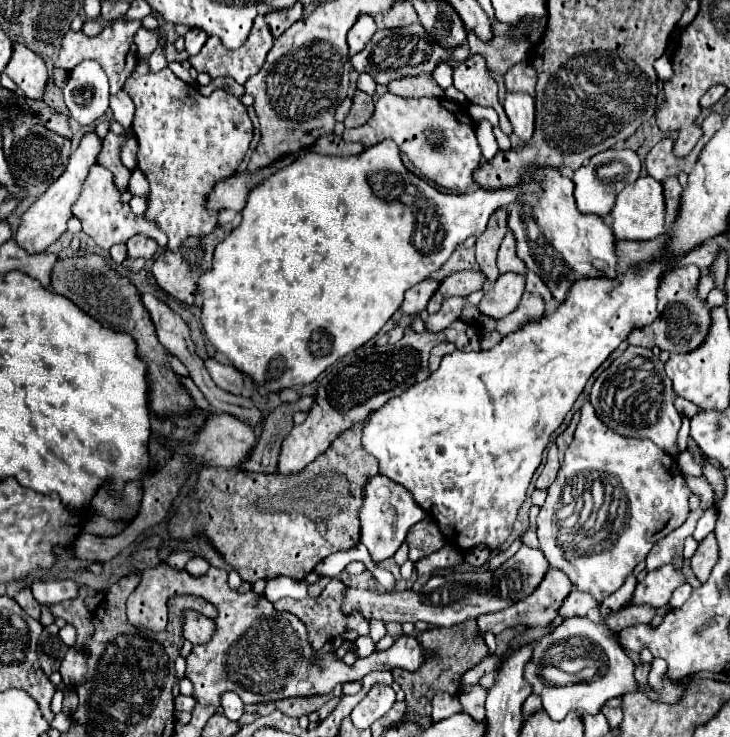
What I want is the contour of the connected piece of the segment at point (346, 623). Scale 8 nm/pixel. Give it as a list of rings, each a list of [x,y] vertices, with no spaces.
[[[331,580],[321,596],[317,598],[281,598],[273,606],[279,612],[293,612],[297,618],[303,620],[309,632],[309,642],[313,650],[319,650],[325,642],[333,640],[347,628],[355,628],[359,622],[359,616],[343,616],[339,612],[341,604],[341,592],[345,586],[339,580]]]

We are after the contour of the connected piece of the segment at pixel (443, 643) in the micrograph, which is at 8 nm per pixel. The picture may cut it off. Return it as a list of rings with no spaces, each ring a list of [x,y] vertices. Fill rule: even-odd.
[[[467,620],[451,628],[435,628],[431,632],[423,632],[417,640],[427,648],[437,648],[437,656],[433,656],[431,662],[423,664],[417,672],[405,672],[395,668],[391,674],[393,680],[405,690],[407,710],[423,716],[423,714],[431,714],[431,698],[435,696],[435,692],[447,692],[447,694],[459,692],[461,676],[485,658],[487,644],[483,638],[479,638],[479,628],[475,620]]]

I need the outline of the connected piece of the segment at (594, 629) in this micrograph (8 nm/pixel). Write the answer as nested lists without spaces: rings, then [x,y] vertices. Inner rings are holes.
[[[575,616],[575,618],[567,618],[561,626],[557,626],[553,634],[537,640],[535,644],[535,652],[533,652],[533,660],[529,662],[529,666],[525,668],[525,678],[529,680],[529,684],[533,686],[533,692],[539,694],[543,698],[543,710],[549,714],[551,720],[563,720],[569,710],[579,710],[581,714],[597,714],[607,700],[611,698],[621,698],[625,694],[631,694],[631,692],[645,692],[651,700],[657,700],[657,702],[667,702],[667,704],[675,704],[683,698],[683,692],[687,690],[687,686],[695,680],[693,676],[685,678],[685,680],[671,680],[667,674],[663,674],[663,688],[657,692],[653,690],[649,684],[637,684],[635,678],[633,678],[633,670],[635,670],[635,664],[633,660],[625,654],[623,646],[619,646],[619,640],[617,636],[603,624],[595,624],[591,622],[589,618],[581,618],[581,616]],[[557,628],[565,628],[565,630],[557,630]],[[573,636],[581,636],[589,642],[595,642],[595,645],[599,646],[603,652],[609,658],[609,672],[605,676],[595,676],[591,682],[581,682],[581,684],[569,684],[565,688],[547,688],[549,682],[545,682],[539,674],[537,674],[537,668],[539,668],[539,660],[543,656],[543,650],[547,650],[551,644],[555,642],[561,642],[563,638],[573,638]]]

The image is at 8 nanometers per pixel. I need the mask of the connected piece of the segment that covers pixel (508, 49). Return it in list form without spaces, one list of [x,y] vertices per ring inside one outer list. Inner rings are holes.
[[[469,32],[467,42],[471,48],[471,54],[481,54],[487,60],[487,68],[505,74],[515,62],[521,62],[529,56],[533,44],[525,38],[515,38],[509,34],[495,36],[491,42],[479,42],[479,38]]]

